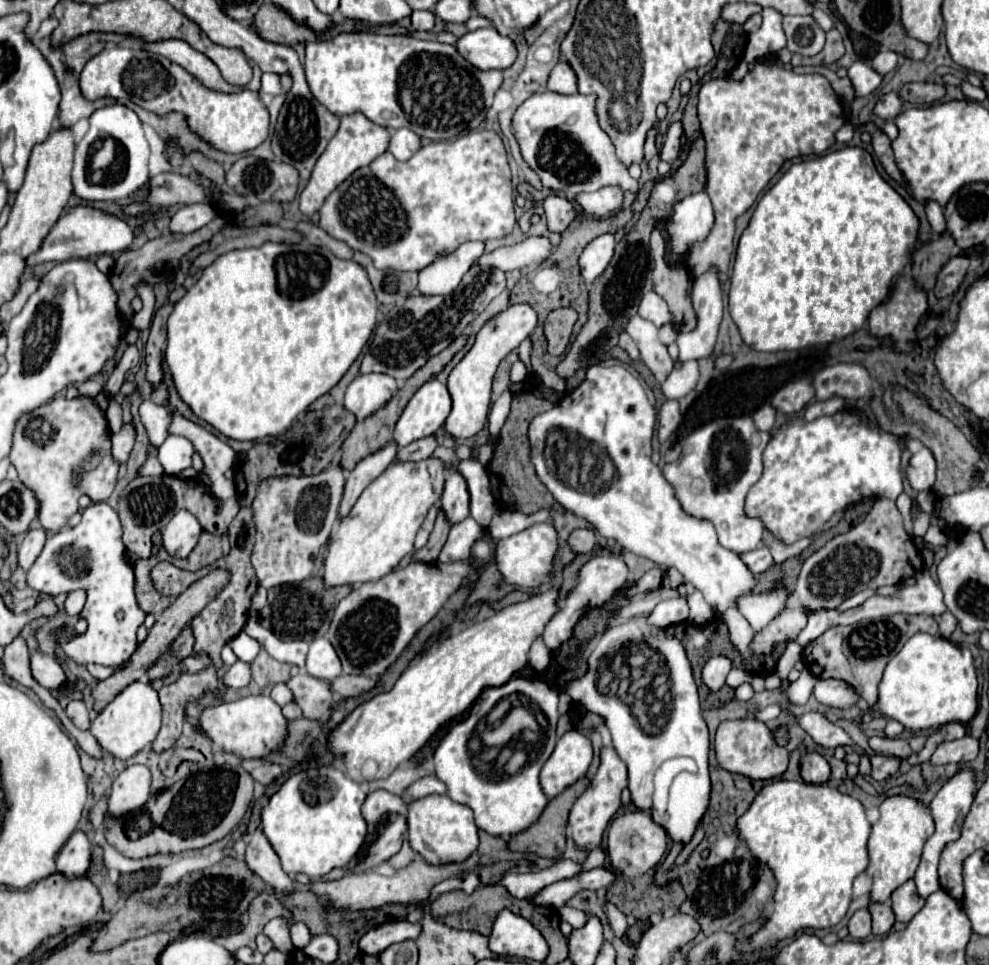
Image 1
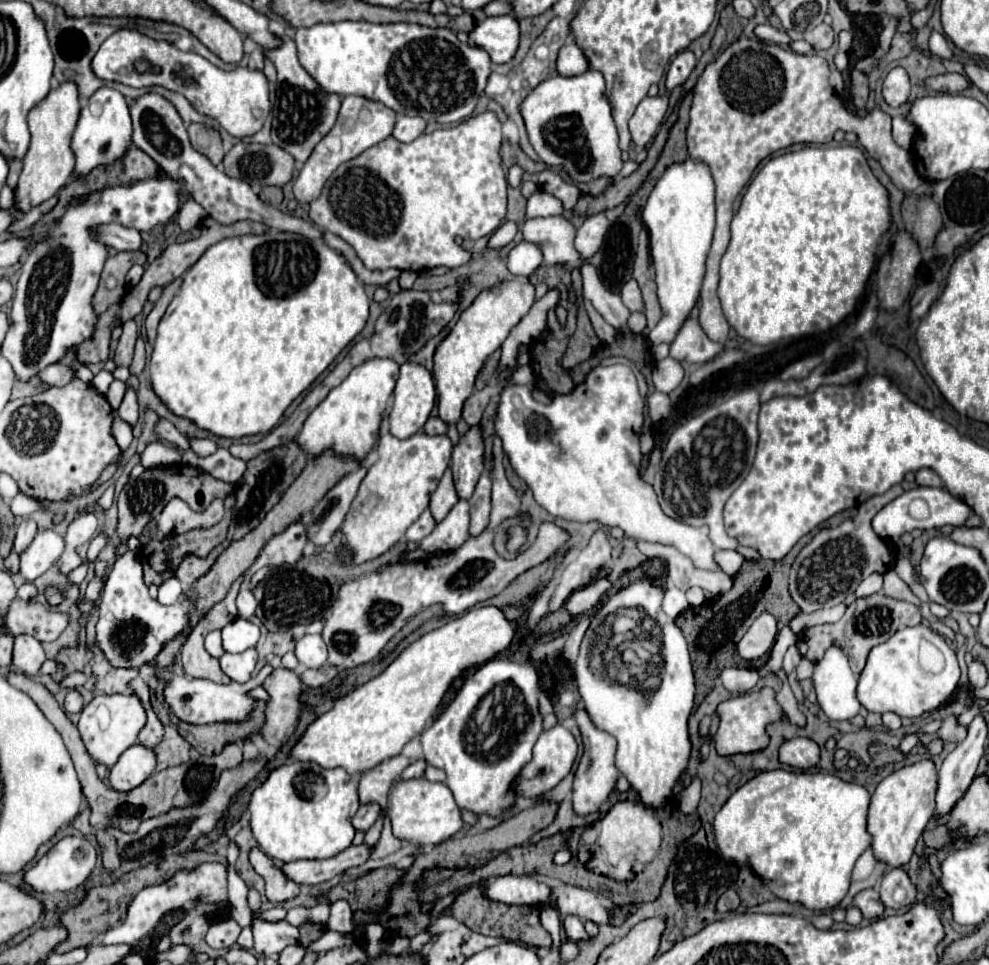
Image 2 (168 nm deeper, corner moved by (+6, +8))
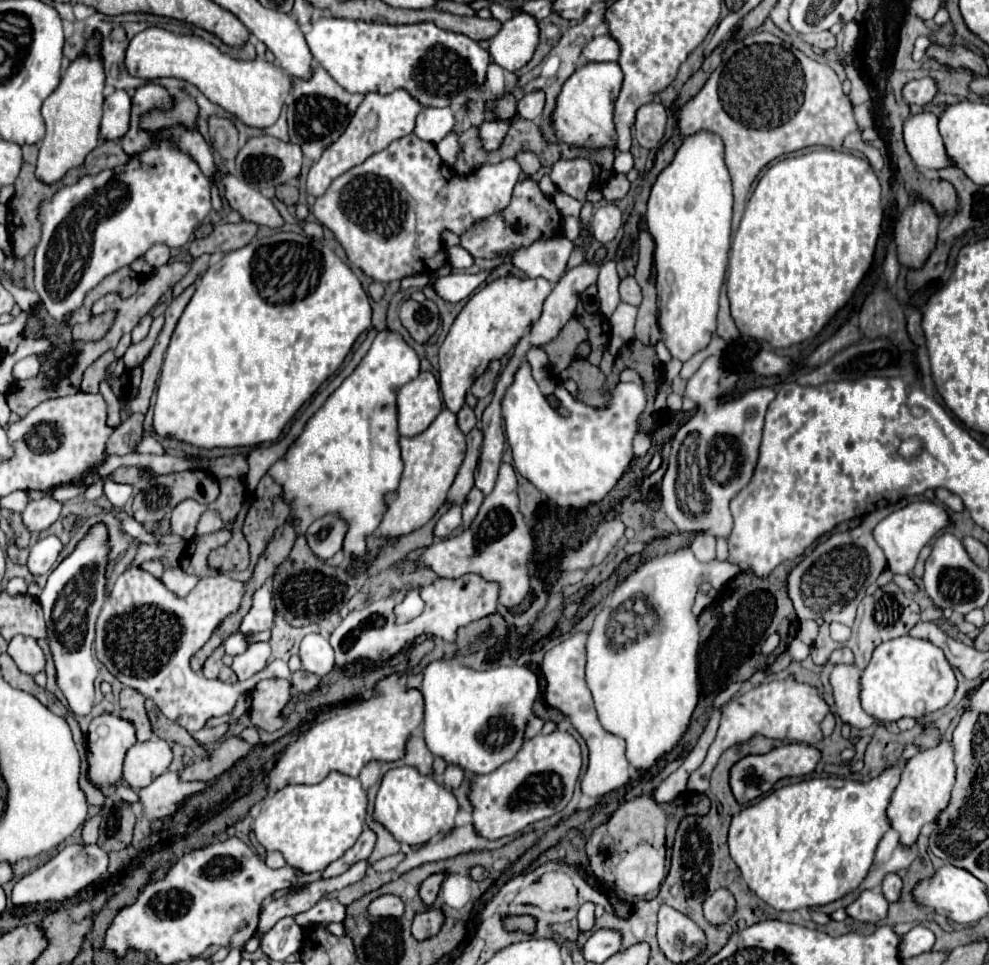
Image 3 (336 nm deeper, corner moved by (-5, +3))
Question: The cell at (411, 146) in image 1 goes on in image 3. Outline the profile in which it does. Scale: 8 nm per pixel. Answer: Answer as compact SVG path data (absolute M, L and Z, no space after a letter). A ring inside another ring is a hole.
M426 107L416 117L414 135L428 143L442 141L454 127L454 113L450 107Z

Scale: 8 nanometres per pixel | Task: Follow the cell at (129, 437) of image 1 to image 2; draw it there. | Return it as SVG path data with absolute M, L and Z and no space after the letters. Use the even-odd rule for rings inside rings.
M127 390L121 406L117 408L117 416L127 422L129 426L135 426L137 424L137 418L139 418L139 406L137 406L137 396L133 390Z

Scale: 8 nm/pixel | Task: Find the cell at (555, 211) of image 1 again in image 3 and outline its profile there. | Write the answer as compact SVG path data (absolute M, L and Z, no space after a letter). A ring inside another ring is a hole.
M560 159L554 163L550 177L554 185L578 201L586 199L594 171L588 159Z

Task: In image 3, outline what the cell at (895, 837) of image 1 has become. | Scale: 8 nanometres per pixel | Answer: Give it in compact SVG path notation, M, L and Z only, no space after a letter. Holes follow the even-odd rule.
M942 739L936 747L920 751L916 757L912 757L904 771L902 771L902 781L896 787L892 801L888 805L888 817L892 827L900 833L900 843L902 845L914 845L920 833L920 827L926 823L936 821L938 813L946 809L948 799L950 799L950 789L954 785L954 775L956 775L956 765L952 759L952 741Z

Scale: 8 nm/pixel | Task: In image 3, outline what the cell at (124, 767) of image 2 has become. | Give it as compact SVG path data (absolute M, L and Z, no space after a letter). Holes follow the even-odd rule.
M148 739L144 743L134 743L124 759L124 781L132 789L142 789L162 775L170 761L172 749L166 741Z

